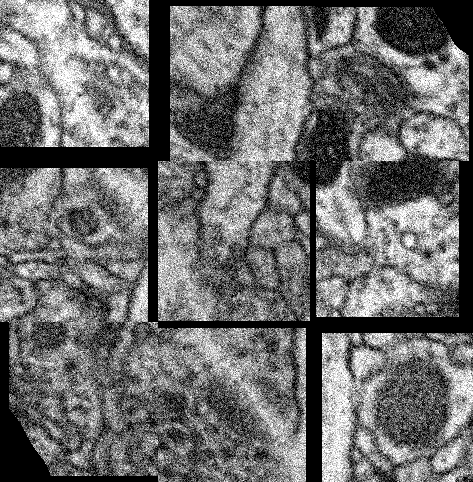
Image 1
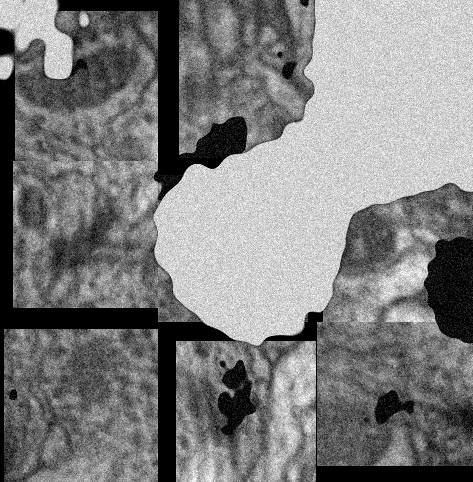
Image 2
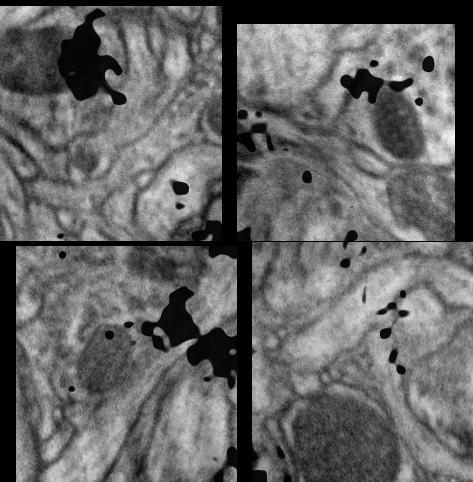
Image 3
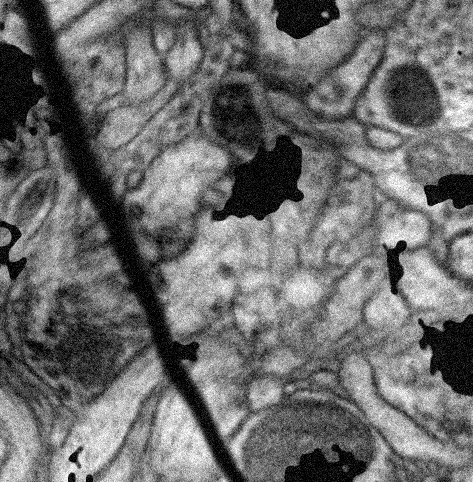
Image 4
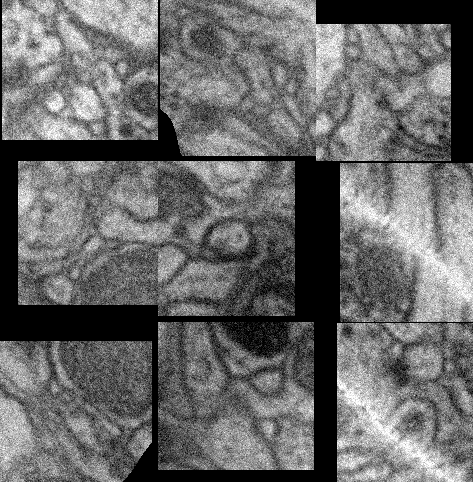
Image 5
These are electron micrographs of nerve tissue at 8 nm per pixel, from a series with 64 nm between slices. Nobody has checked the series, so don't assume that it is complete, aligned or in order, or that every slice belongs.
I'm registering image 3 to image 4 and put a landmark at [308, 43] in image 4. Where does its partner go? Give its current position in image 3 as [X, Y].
[286, 72]

